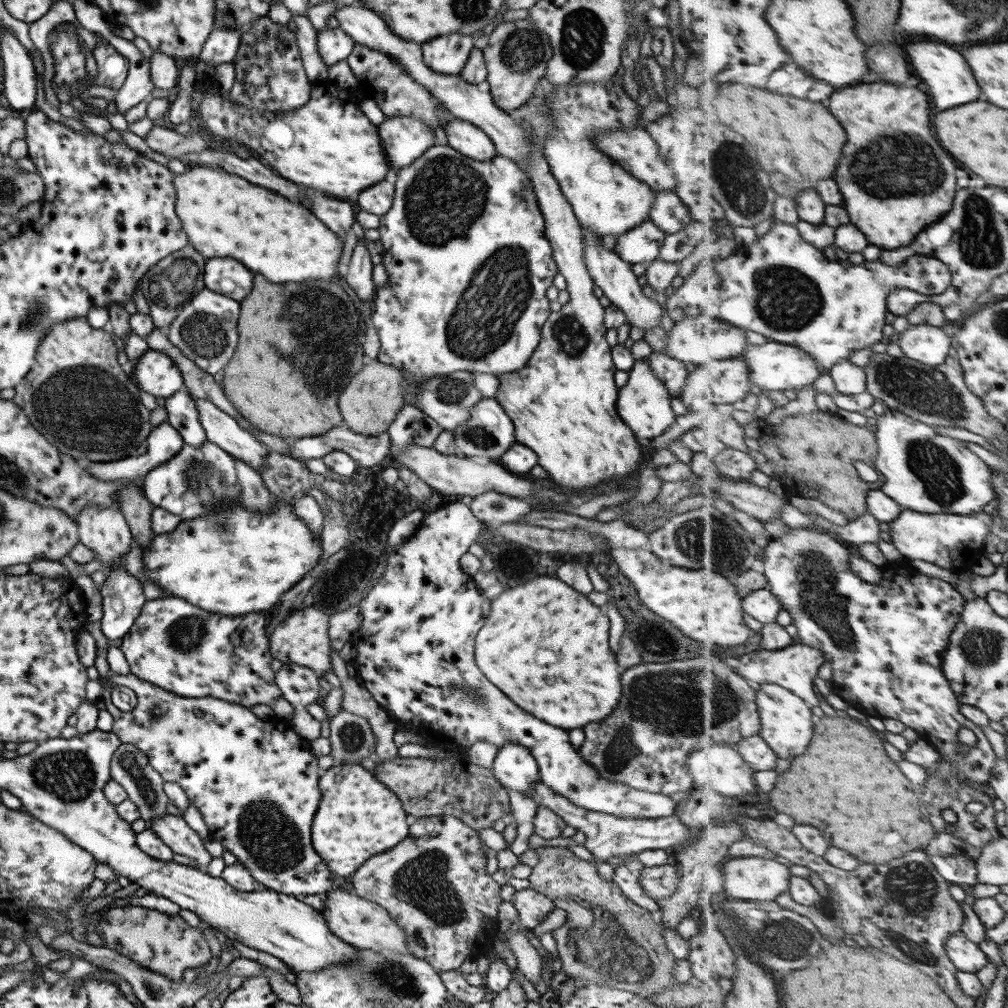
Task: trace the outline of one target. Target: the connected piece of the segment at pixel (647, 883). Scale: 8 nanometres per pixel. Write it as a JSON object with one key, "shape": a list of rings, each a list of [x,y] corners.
{"shape":[[[674,859],[667,864],[645,867],[639,870],[639,887],[647,897],[657,902],[677,891],[679,869]]]}

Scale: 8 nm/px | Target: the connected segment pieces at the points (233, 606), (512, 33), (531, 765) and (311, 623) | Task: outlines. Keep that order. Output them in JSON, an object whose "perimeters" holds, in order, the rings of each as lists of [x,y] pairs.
{"perimeters":[[[[237,494],[232,502],[213,506],[205,512],[205,516],[180,520],[171,532],[151,537],[151,543],[142,550],[145,578],[169,596],[183,598],[189,604],[195,604],[207,612],[219,612],[223,616],[246,615],[247,612],[271,608],[285,590],[289,590],[301,580],[301,576],[317,565],[321,555],[320,538],[314,538],[305,523],[295,516],[291,502],[283,502],[275,496],[271,509],[271,514],[249,512],[241,502],[241,494]]],[[[501,19],[488,35],[482,55],[486,68],[485,87],[491,94],[493,104],[499,110],[510,112],[533,95],[537,83],[544,82],[545,65],[551,57],[551,46],[546,34],[541,33],[528,19],[513,22]]],[[[507,744],[497,750],[492,774],[503,788],[527,796],[539,781],[538,767],[530,753],[521,746]]],[[[299,608],[295,612],[290,610],[269,634],[268,645],[272,658],[277,658],[282,664],[291,662],[305,666],[319,675],[331,669],[331,647],[327,636],[328,617],[315,608]]]]}

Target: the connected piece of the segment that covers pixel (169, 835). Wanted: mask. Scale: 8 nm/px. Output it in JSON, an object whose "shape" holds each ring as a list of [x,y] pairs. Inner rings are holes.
{"shape":[[[163,813],[150,820],[150,824],[146,826],[150,829],[165,846],[171,849],[175,854],[182,854],[195,860],[195,866],[208,864],[211,856],[205,850],[204,840],[199,838],[197,834],[186,826],[181,814],[172,816]]]}

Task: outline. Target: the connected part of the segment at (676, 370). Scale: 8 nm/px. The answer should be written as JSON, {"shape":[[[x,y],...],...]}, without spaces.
{"shape":[[[651,352],[643,361],[651,368],[653,376],[663,383],[675,402],[681,389],[684,389],[690,367],[660,352]]]}

